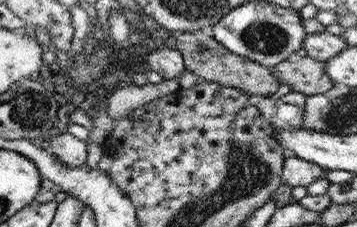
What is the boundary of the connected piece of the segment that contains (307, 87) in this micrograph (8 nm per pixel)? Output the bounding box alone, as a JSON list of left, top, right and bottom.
[270,56,335,96]

